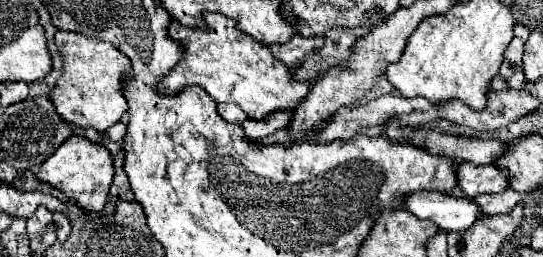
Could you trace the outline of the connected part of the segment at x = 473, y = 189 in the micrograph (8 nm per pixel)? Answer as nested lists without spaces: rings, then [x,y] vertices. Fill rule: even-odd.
[[[463,161],[459,163],[457,179],[459,187],[469,197],[477,197],[481,193],[501,193],[509,187],[507,171],[497,165],[473,165]]]

